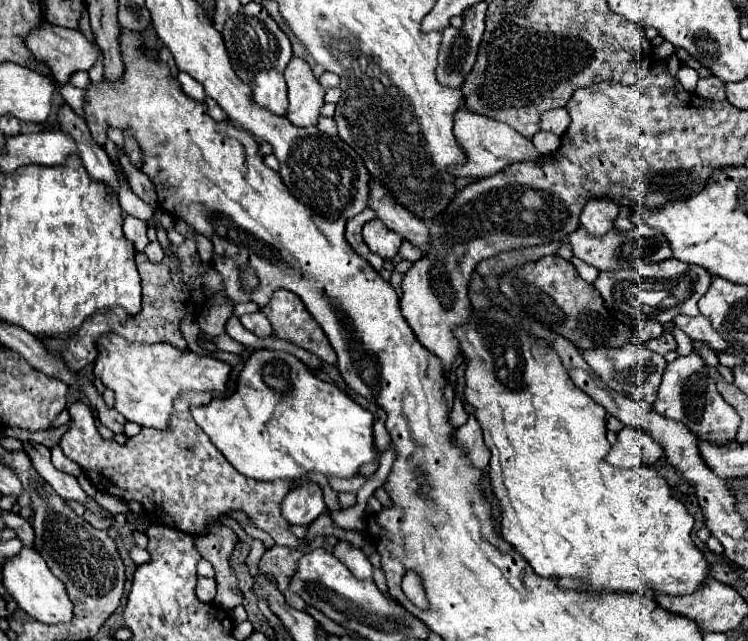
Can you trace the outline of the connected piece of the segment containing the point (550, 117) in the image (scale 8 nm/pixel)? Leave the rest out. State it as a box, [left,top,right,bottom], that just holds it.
[540,108,570,136]

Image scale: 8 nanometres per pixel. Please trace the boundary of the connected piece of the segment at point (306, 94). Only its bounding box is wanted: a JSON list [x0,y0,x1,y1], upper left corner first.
[284,58,326,126]

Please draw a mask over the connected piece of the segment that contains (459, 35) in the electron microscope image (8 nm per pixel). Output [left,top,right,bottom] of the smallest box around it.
[436,2,488,86]

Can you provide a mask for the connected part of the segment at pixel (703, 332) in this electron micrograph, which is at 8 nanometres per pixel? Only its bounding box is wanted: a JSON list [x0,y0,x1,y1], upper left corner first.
[674,316,728,352]

